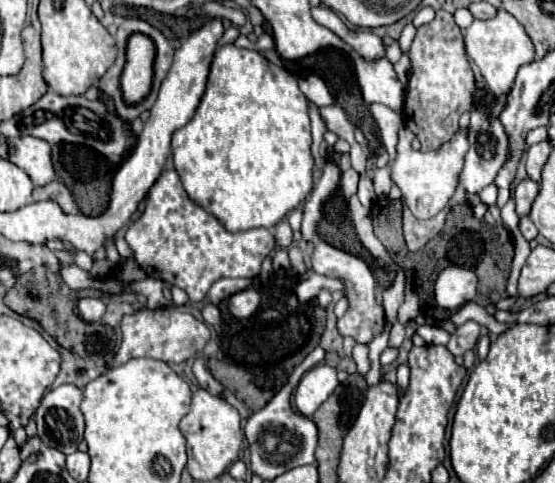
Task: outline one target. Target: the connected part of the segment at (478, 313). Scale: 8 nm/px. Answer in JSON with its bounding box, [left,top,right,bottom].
[448,303,510,335]

